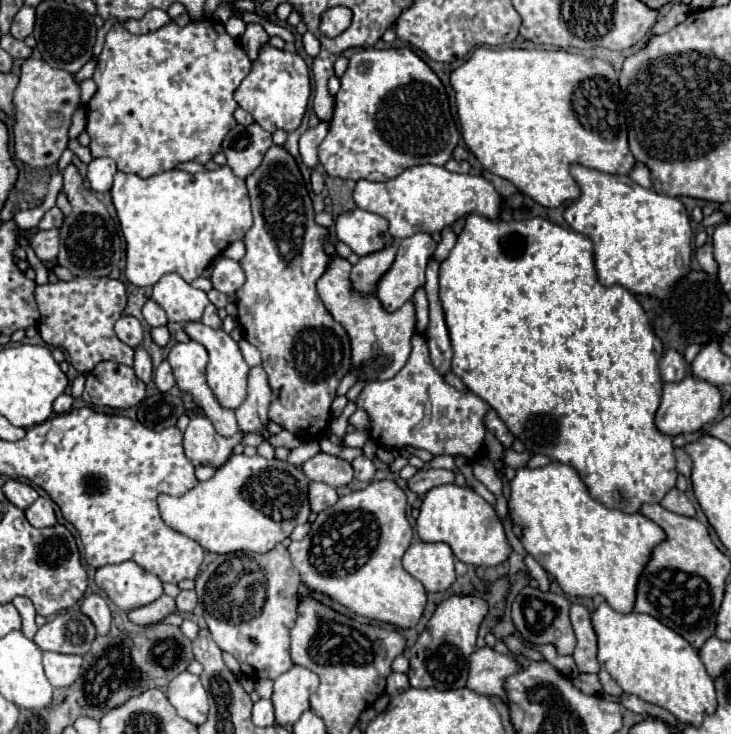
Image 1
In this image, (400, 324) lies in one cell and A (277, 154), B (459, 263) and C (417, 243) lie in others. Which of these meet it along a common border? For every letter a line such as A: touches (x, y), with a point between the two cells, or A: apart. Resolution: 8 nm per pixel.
A: touches (325, 305)
B: apart
C: touches (390, 311)

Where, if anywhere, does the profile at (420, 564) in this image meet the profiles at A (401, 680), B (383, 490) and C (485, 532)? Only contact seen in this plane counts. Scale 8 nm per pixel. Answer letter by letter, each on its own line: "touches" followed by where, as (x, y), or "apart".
A: apart
B: touches (408, 572)
C: touches (441, 542)

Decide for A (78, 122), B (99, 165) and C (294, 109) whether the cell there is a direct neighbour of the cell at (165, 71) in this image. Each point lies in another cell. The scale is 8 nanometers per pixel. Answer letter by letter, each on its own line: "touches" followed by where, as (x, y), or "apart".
A: touches (85, 118)
B: touches (109, 158)
C: touches (238, 86)

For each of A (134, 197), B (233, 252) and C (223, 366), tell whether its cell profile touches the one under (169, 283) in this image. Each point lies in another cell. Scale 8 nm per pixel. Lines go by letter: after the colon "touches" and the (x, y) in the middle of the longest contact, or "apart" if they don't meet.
A: touches (177, 274)
B: apart
C: touches (192, 321)

